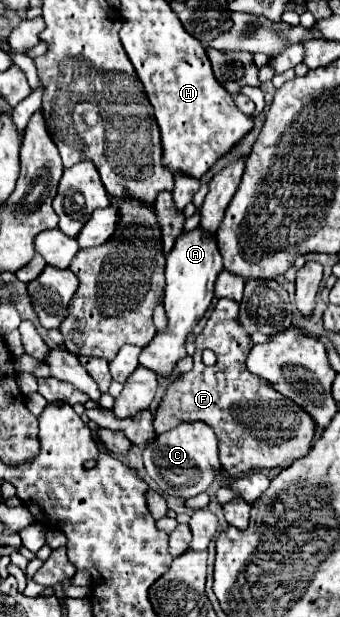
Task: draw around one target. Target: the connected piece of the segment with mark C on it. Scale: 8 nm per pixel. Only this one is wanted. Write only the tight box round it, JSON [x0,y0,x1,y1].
[143,422,221,500]

